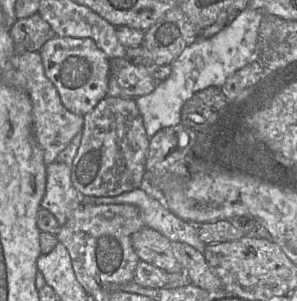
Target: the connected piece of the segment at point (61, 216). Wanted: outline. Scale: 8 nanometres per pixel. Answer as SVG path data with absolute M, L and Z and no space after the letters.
M57 161L47 165L46 189L40 205L51 212L61 226L83 204L83 196L72 184L71 166Z

